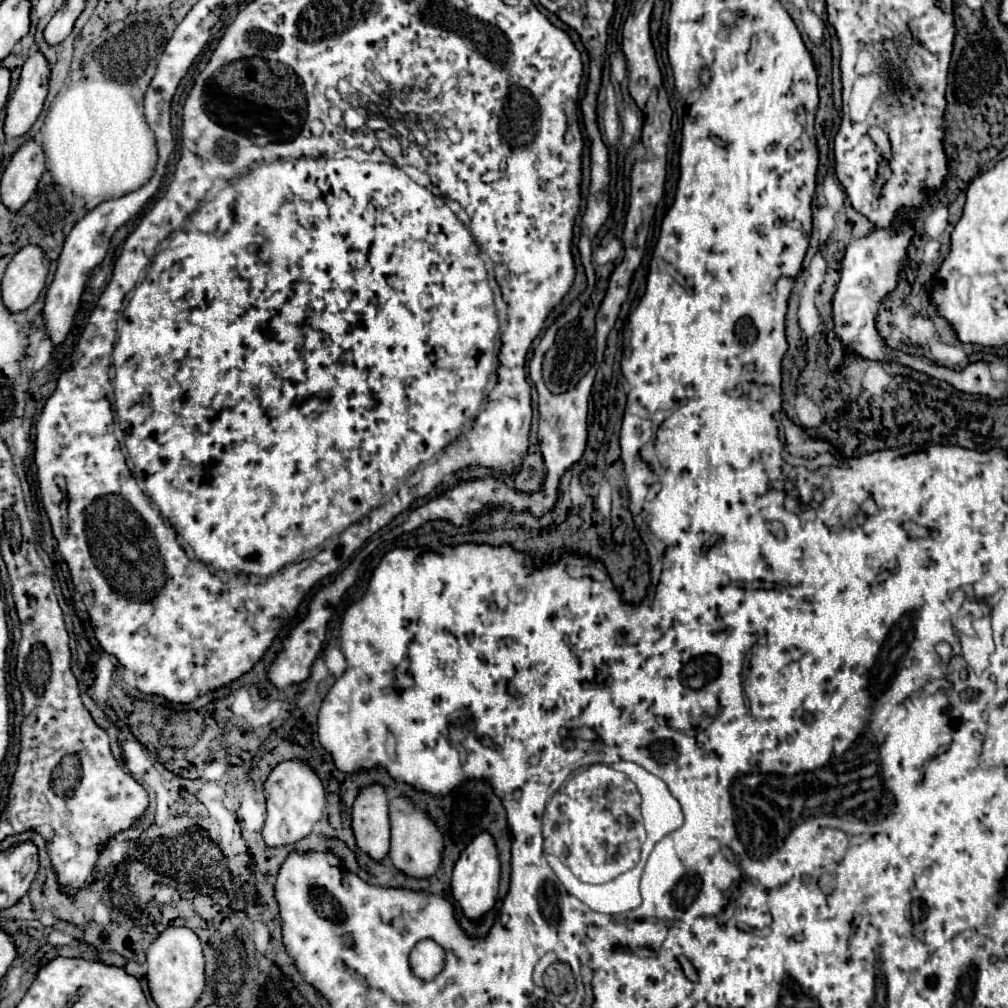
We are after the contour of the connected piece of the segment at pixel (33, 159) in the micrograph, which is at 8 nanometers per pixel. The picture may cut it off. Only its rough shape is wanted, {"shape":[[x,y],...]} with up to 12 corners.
{"shape":[[29,141],[1,175],[1,203],[17,213],[45,169]]}

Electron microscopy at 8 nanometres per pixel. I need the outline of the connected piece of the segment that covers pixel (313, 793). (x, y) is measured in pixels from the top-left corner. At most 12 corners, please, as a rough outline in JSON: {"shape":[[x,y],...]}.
{"shape":[[303,761],[265,781],[267,847],[305,839],[325,809],[321,779]]}

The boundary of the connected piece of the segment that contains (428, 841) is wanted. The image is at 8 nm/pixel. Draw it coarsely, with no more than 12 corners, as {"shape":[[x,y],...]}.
{"shape":[[405,797],[389,801],[389,861],[407,877],[433,877],[443,837]]}

